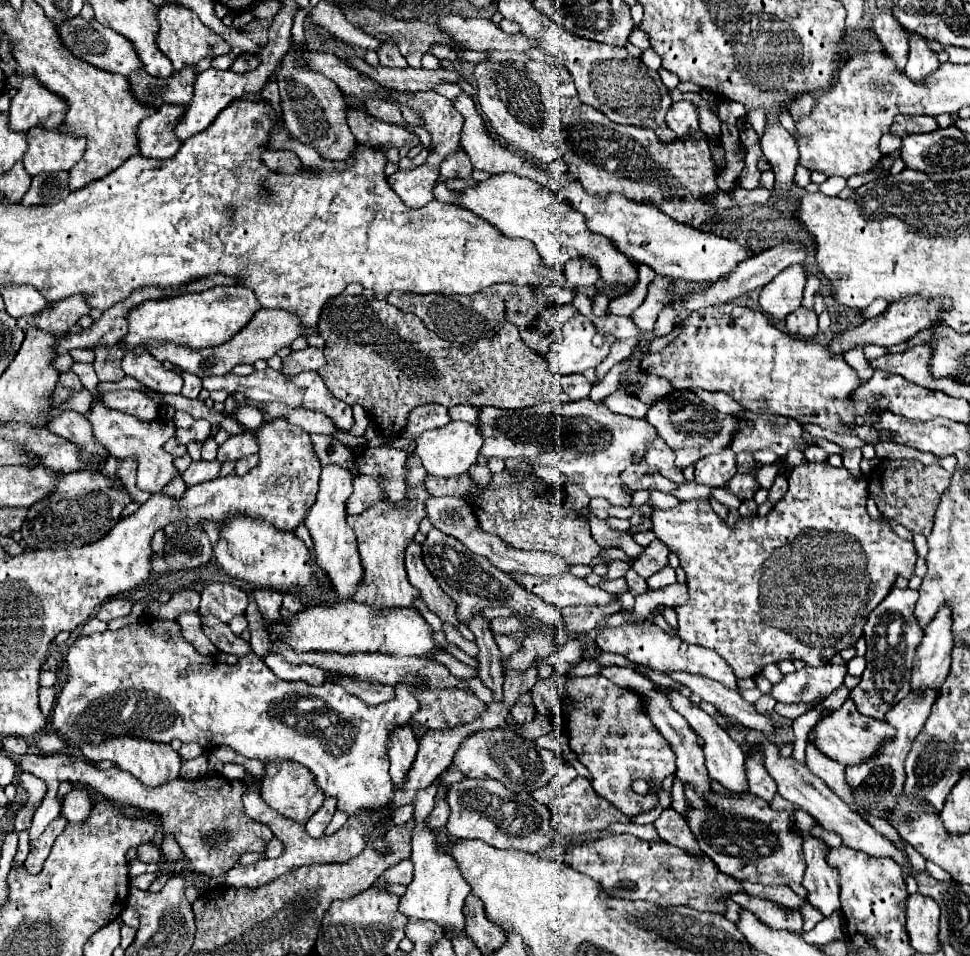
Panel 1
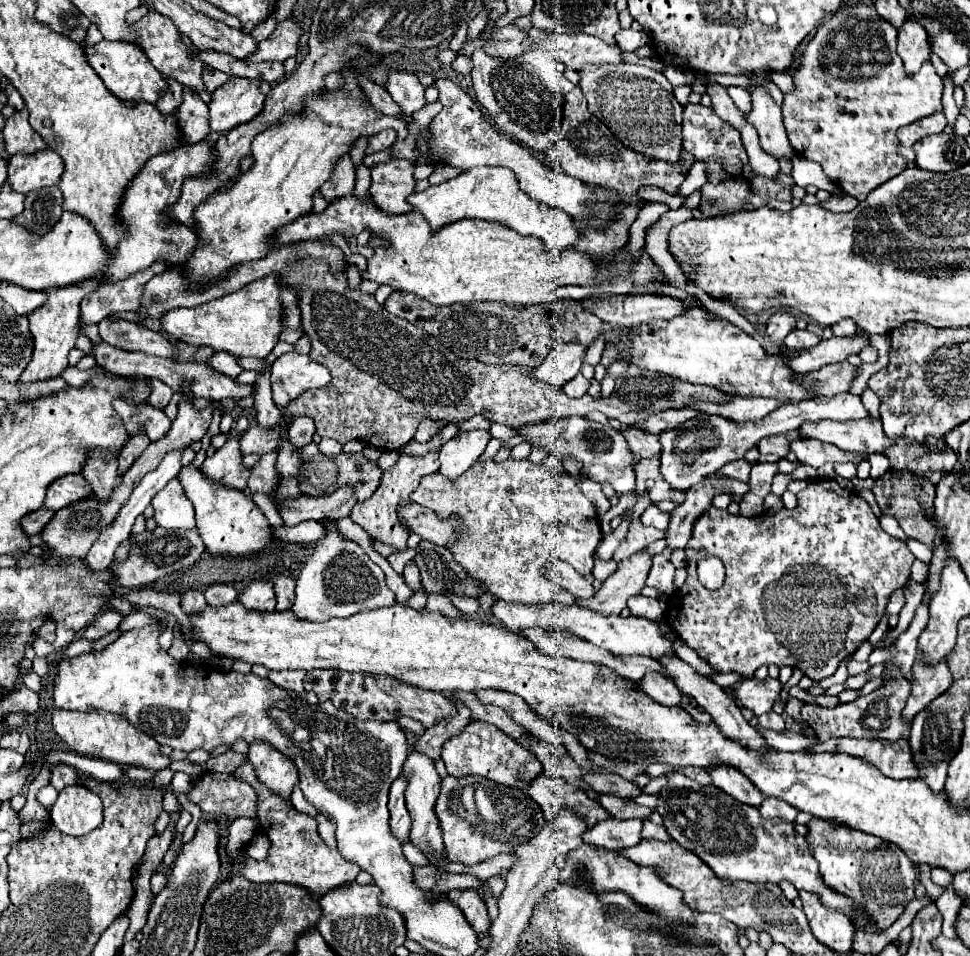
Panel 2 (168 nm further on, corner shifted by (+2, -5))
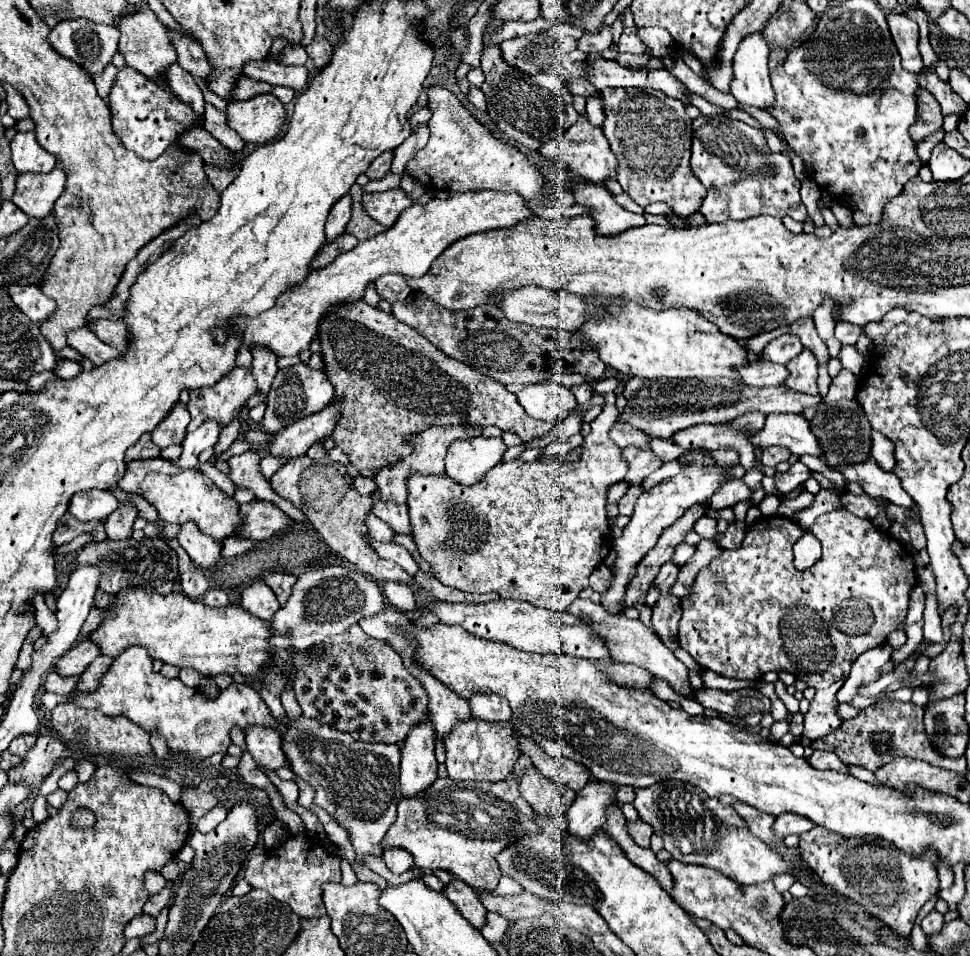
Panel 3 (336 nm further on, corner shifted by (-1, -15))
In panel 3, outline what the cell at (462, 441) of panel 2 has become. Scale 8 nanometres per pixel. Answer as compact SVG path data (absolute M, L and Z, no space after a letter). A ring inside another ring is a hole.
M470 438L456 440L446 454L446 476L458 484L474 484L496 466L506 452L500 438Z

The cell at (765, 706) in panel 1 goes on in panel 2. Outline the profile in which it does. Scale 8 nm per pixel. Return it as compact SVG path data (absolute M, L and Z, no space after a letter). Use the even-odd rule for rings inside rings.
M769 712L769 714L763 714L763 716L759 716L759 722L757 722L757 730L761 732L761 728L763 730L777 730L777 732L781 732L781 730L785 730L785 720L777 714L777 712Z

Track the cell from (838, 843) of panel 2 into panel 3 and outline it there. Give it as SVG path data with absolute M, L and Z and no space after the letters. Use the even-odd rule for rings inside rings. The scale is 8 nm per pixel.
M814 826L810 832L800 836L800 856L804 856L806 864L824 884L832 886L842 896L856 900L856 904L864 904L868 912L894 932L900 932L900 936L910 936L916 914L938 894L936 856L906 856L894 844L874 836L846 838Z

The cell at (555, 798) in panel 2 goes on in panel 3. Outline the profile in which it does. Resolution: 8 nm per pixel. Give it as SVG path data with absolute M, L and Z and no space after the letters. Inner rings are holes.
M528 768L520 778L520 794L540 816L560 816L576 798L574 790L542 776L536 768Z

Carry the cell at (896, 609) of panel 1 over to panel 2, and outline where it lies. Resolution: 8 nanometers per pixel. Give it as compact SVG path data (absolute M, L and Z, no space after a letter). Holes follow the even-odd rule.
M885 662L883 676L891 676L893 682L883 686L881 690L873 692L871 696L861 696L855 702L839 704L837 708L823 708L815 704L805 704L801 710L801 718L815 730L819 742L827 738L875 738L875 740L889 740L897 742L901 738L909 738L909 724L903 724L903 706L911 692L911 684L901 676L895 664ZM811 714L811 716L809 716Z

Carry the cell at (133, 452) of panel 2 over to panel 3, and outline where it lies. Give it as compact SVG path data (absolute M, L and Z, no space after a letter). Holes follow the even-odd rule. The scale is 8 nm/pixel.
M144 434L132 448L128 448L126 452L126 464L134 462L134 460L148 460L148 458L156 458L160 454L160 448L156 444L152 444L150 434Z

